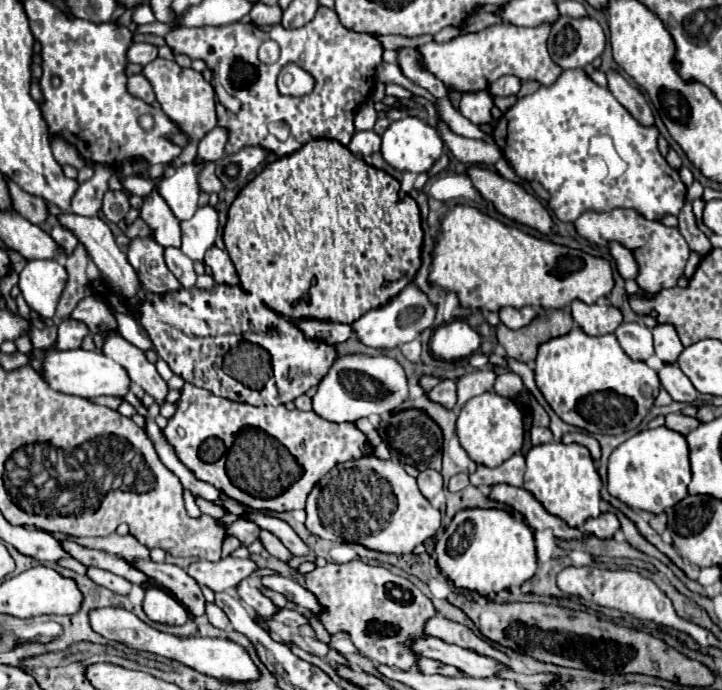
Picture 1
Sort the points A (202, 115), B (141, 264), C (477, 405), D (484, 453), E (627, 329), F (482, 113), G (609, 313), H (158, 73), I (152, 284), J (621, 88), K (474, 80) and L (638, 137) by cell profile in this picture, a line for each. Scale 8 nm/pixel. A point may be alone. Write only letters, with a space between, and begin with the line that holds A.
A H
B I
C D
E
F
G
J
K
L

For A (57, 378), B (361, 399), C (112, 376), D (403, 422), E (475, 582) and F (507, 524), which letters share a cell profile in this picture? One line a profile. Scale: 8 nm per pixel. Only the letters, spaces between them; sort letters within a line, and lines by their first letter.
A C
B
D
E F

